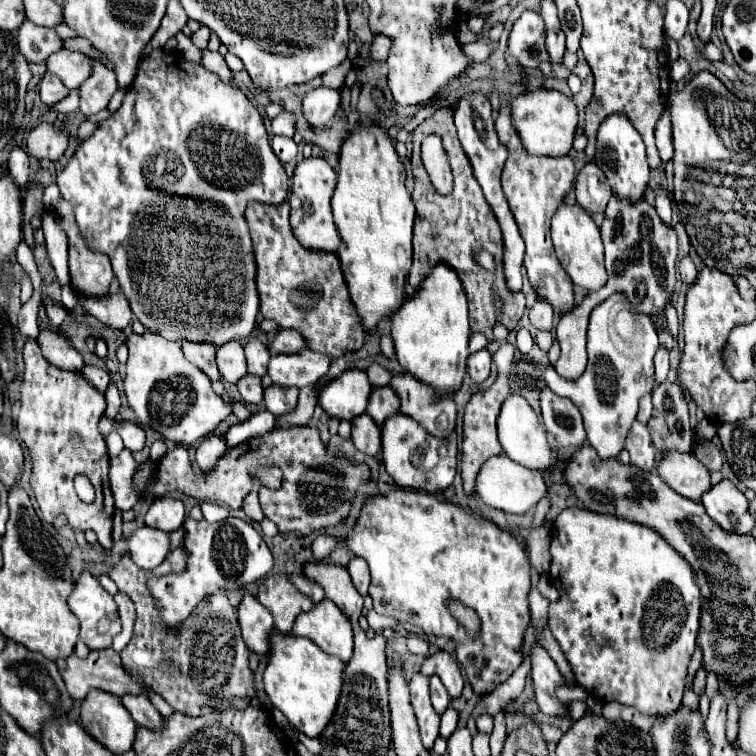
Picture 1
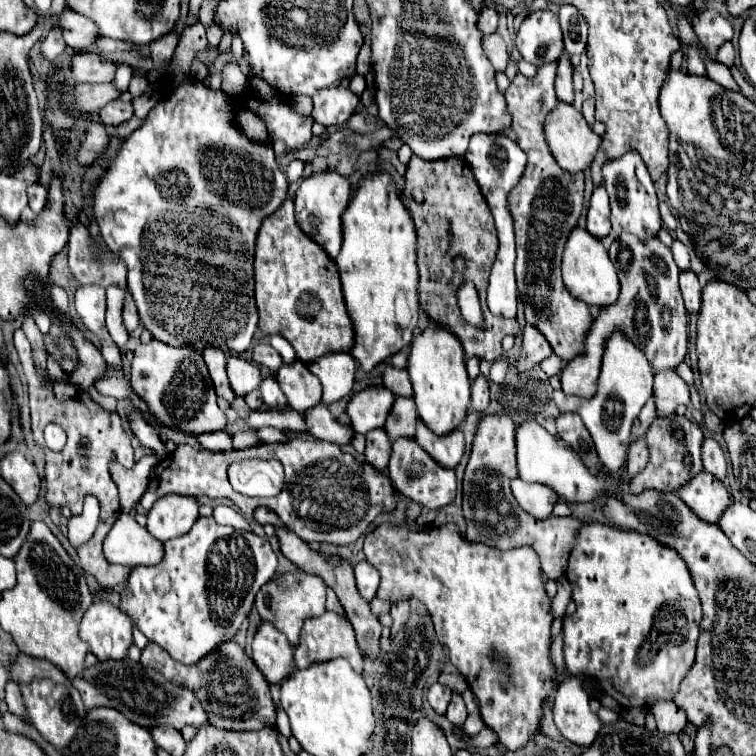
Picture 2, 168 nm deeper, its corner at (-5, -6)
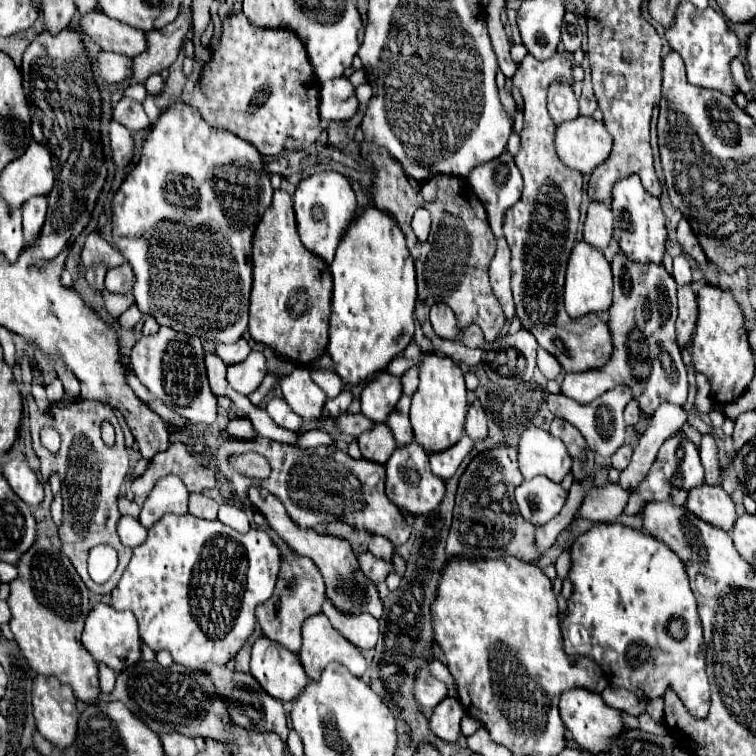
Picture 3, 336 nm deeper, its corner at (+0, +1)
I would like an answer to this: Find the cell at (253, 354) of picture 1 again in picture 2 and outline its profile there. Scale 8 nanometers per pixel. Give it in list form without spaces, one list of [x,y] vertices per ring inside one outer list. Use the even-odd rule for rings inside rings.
[[[274,375],[262,379],[262,383],[260,383],[260,391],[262,391],[264,403],[266,403],[270,409],[288,409],[288,407],[290,407],[288,401],[286,401],[286,397],[284,397],[284,393],[282,393],[280,387],[276,385]]]

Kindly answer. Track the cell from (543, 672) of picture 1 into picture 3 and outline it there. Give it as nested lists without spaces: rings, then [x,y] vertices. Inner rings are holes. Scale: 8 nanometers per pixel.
[[[571,688],[565,690],[559,698],[559,712],[561,712],[561,720],[567,728],[567,732],[571,734],[571,738],[585,750],[589,752],[601,752],[601,750],[609,750],[609,738],[617,736],[625,724],[621,722],[621,716],[617,710],[613,710],[611,706],[607,706],[601,698],[601,694],[585,690],[585,688]]]

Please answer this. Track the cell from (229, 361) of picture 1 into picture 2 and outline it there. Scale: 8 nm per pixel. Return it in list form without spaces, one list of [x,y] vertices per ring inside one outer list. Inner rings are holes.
[[[230,357],[228,359],[228,377],[234,393],[238,397],[246,397],[250,391],[258,389],[260,385],[260,367],[256,367],[252,361],[240,359],[240,357]]]

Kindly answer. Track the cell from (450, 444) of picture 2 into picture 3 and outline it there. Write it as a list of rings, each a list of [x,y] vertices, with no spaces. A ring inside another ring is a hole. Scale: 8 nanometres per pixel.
[[[467,434],[451,448],[443,450],[443,452],[435,452],[429,456],[429,462],[431,462],[431,472],[449,480],[455,470],[459,468],[459,464],[463,462],[463,458],[469,454],[469,450],[473,448],[473,442],[471,438],[467,438]]]

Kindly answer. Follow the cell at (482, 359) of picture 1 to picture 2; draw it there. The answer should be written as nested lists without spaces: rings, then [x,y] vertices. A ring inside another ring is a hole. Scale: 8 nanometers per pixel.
[[[480,375],[474,383],[472,383],[472,403],[470,403],[470,411],[476,413],[484,413],[486,407],[490,403],[490,385],[488,381]]]

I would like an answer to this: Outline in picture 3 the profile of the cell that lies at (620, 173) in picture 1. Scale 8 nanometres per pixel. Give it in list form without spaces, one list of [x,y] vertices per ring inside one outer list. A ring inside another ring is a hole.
[[[631,174],[627,178],[621,178],[613,186],[613,200],[611,200],[611,212],[615,218],[613,224],[613,238],[617,240],[619,248],[633,260],[633,262],[661,262],[665,252],[665,216],[659,206],[659,198],[653,194],[647,194],[643,190],[643,184],[639,182],[637,174]]]

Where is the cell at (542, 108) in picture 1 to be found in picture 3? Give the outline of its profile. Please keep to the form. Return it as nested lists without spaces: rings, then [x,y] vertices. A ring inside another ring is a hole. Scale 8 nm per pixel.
[[[577,116],[573,120],[561,122],[555,128],[555,148],[557,148],[557,156],[561,158],[561,162],[581,174],[591,174],[595,170],[595,166],[599,166],[603,162],[603,158],[609,156],[613,146],[613,138],[609,136],[609,132],[605,130],[605,126],[589,116]]]

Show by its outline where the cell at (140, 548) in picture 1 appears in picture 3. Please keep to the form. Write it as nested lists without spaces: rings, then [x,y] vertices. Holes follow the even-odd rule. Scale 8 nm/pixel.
[[[121,516],[119,518],[117,534],[119,534],[123,546],[129,546],[129,548],[135,548],[135,546],[139,546],[139,544],[143,544],[147,540],[145,526],[133,516]]]

